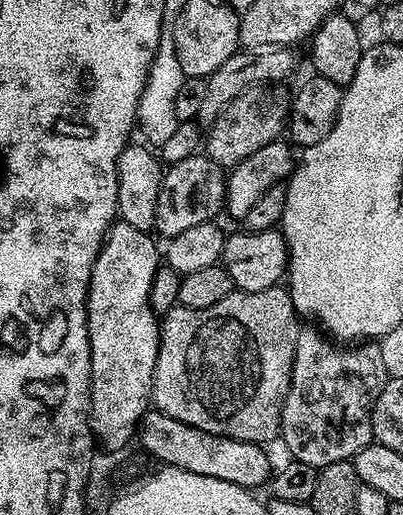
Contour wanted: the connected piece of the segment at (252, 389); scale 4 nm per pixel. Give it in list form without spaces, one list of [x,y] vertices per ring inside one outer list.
[[[277,284],[266,288],[262,292],[242,292],[233,289],[226,300],[218,300],[210,308],[195,310],[177,305],[169,314],[163,315],[160,324],[160,347],[158,348],[158,360],[152,377],[152,402],[155,409],[160,410],[166,416],[174,416],[174,420],[182,420],[182,424],[190,424],[190,428],[198,428],[202,432],[210,432],[214,436],[226,436],[243,442],[258,442],[268,444],[280,433],[280,417],[287,398],[288,389],[291,386],[291,372],[294,368],[295,346],[302,327],[301,319],[296,313],[292,297],[288,295],[283,285]]]

